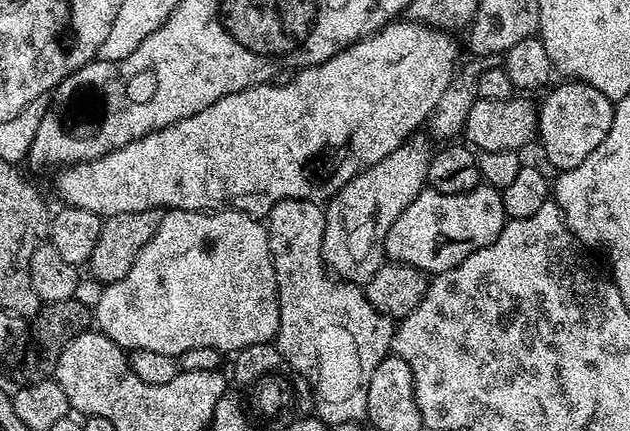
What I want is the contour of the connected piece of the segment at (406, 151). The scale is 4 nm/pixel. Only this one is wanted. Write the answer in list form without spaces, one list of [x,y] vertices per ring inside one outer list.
[[[416,134],[393,150],[393,154],[357,174],[336,196],[326,201],[323,263],[338,279],[366,286],[369,278],[377,274],[385,262],[383,243],[393,222],[426,185],[432,151],[432,145],[427,145],[423,134]]]

